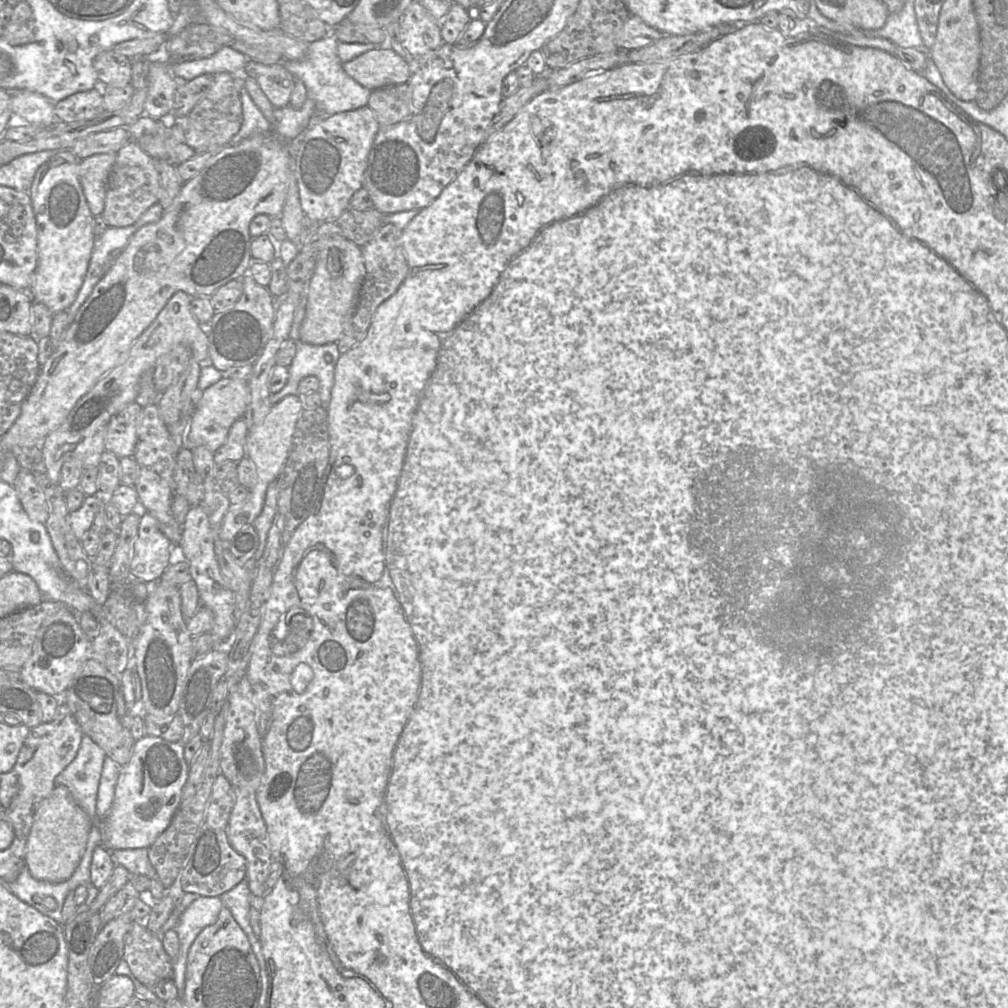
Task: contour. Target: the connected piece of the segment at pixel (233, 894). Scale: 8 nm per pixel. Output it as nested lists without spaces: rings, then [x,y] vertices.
[[[243,879],[231,890],[219,896],[224,906],[226,906],[239,924],[242,930],[247,935],[252,946],[254,954],[258,960],[261,973],[262,989],[264,984],[268,982],[268,973],[266,971],[266,962],[262,954],[261,944],[259,939],[255,936],[250,924],[250,908],[252,893],[250,892],[247,879]]]

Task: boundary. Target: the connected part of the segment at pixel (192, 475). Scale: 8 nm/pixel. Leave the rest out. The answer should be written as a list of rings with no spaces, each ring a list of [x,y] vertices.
[[[180,449],[176,458],[173,481],[175,495],[185,497],[191,506],[202,503],[204,485],[194,466],[192,449]]]

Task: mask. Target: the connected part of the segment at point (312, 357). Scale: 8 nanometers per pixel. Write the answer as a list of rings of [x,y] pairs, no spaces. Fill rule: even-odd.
[[[307,288],[306,292],[301,295],[300,302],[295,309],[294,319],[289,332],[289,339],[293,340],[296,345],[296,355],[292,363],[288,366],[289,378],[286,385],[277,393],[270,395],[270,402],[272,405],[281,401],[287,395],[298,395],[299,382],[307,376],[316,376],[319,379],[320,387],[319,392],[321,396],[321,407],[328,410],[332,388],[334,386],[335,367],[340,357],[337,343],[328,343],[324,345],[312,345],[301,341],[300,339],[300,326],[305,318],[307,306]]]

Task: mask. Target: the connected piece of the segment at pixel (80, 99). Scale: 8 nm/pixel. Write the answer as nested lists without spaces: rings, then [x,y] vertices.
[[[95,88],[77,92],[54,104],[55,116],[63,123],[93,120],[103,111],[103,96]]]

